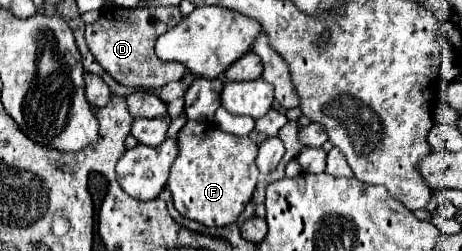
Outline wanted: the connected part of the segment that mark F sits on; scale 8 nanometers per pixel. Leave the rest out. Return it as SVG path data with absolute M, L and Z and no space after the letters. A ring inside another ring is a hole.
M188 121L178 133L180 155L170 167L168 189L174 207L182 217L194 219L206 227L224 227L238 219L258 183L256 151L258 145L250 137L232 137L216 129L214 123Z

